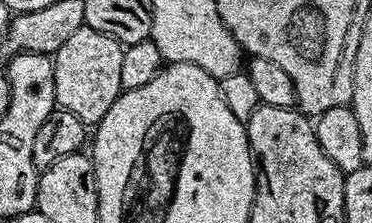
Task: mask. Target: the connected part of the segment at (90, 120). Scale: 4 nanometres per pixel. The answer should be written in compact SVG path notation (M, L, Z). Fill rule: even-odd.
M87 27L74 31L74 35L70 35L70 39L66 39L66 43L62 43L52 57L57 106L74 111L85 126L92 127L99 123L120 98L124 50L124 45L101 31Z

